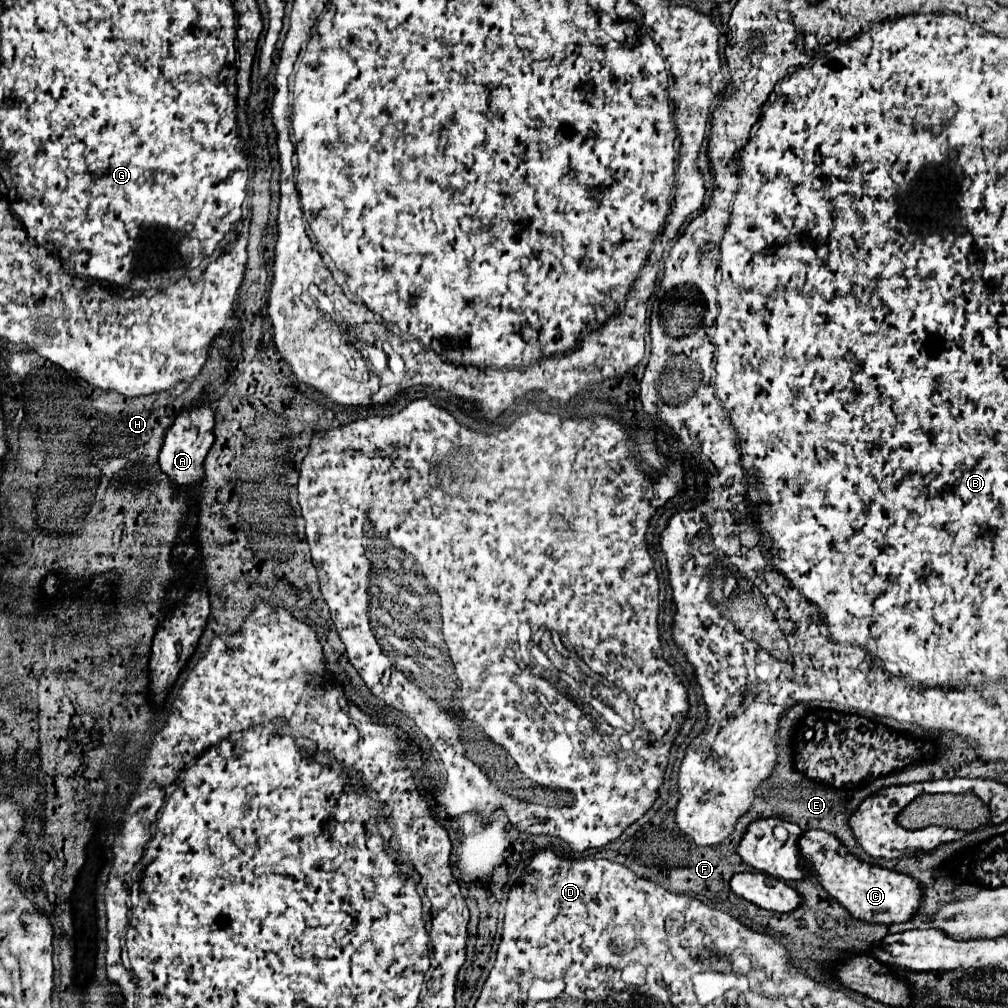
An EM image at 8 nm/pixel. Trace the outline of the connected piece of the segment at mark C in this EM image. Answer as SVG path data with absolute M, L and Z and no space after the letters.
M807 830L799 840L799 848L813 878L819 880L823 888L835 900L839 900L839 904L843 904L853 918L863 922L893 924L907 922L919 912L923 886L915 878L863 862L861 858L853 856L837 836L823 830Z

